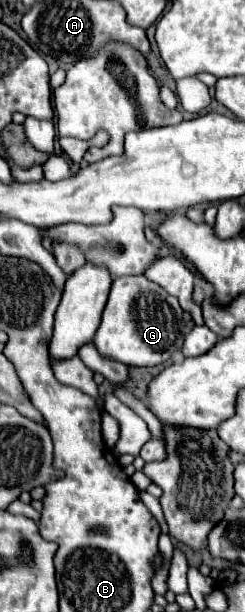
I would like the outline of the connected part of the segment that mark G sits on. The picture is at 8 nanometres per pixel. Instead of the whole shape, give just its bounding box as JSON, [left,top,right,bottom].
[93,275,183,367]

